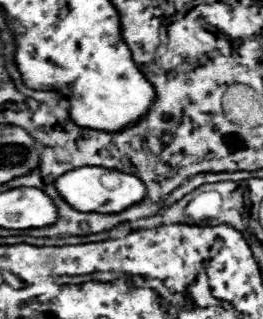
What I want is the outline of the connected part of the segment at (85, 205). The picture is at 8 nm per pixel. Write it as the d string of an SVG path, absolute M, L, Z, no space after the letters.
M101 166L73 168L55 180L55 188L63 196L63 200L69 206L73 206L75 210L79 210L79 212L101 212L101 214L121 212L121 210L137 204L145 196L145 186L137 176L125 174L119 170L101 168Z

